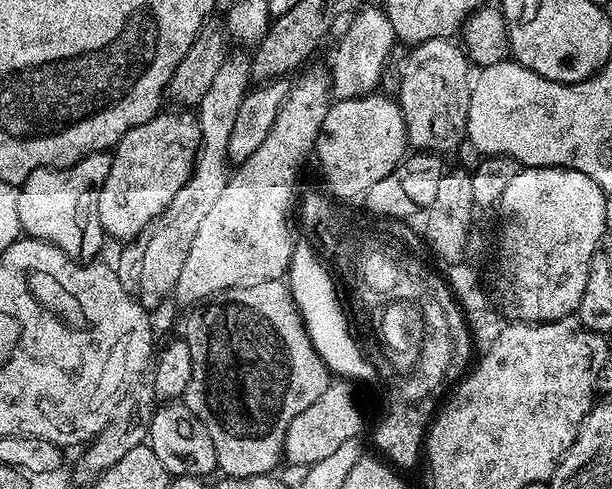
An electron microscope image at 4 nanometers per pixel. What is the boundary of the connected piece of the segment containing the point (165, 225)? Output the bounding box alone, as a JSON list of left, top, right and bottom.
[116,54,250,310]

